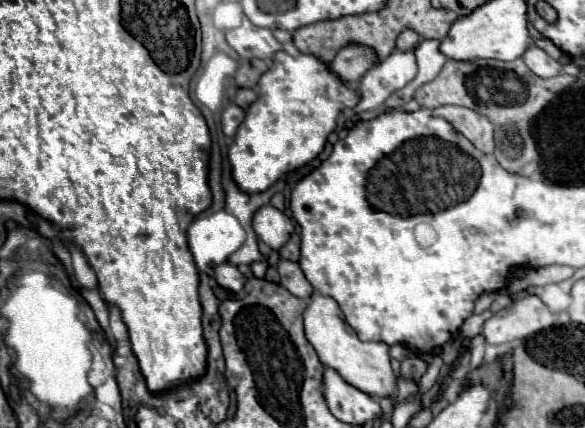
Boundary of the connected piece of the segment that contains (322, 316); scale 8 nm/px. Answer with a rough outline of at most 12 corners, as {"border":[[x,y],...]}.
{"border":[[314,293],[306,339],[320,363],[374,399],[398,397],[390,347],[360,341]]}

